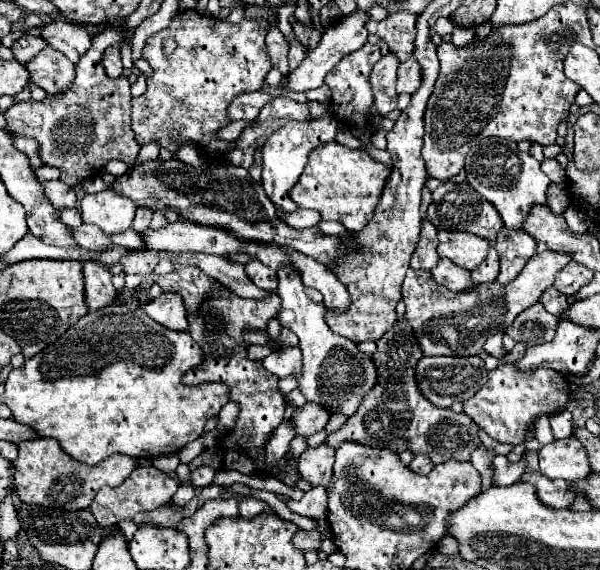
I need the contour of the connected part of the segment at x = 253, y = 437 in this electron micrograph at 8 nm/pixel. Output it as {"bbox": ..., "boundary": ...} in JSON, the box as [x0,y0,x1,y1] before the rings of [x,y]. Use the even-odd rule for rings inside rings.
{"bbox":[184,281,302,489],"boundary":[[[214,281],[212,293],[208,293],[208,301],[200,305],[200,313],[188,313],[192,339],[202,347],[204,361],[200,367],[190,369],[184,375],[184,385],[200,385],[200,383],[224,383],[230,389],[230,401],[240,407],[236,425],[232,431],[220,437],[222,445],[222,469],[234,469],[246,475],[262,475],[276,473],[278,479],[296,489],[296,483],[302,479],[296,463],[290,461],[290,453],[286,453],[272,469],[268,469],[264,461],[264,445],[272,437],[274,429],[284,419],[284,395],[278,389],[278,377],[268,373],[262,367],[262,361],[248,359],[248,345],[244,345],[242,333],[244,329],[266,329],[270,319],[276,319],[280,311],[280,297],[266,297],[262,301],[242,299],[226,285]]]}

